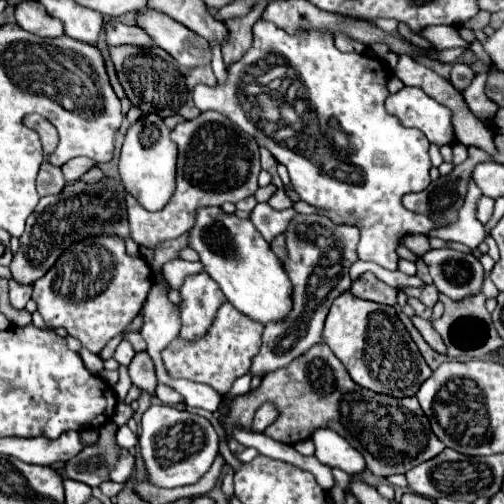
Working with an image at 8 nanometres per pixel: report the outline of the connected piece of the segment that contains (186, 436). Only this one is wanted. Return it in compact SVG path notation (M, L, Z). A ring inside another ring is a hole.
M150 406L142 416L140 430L140 448L148 478L160 488L176 488L198 482L210 470L214 456L218 454L218 436L212 422L176 406Z

